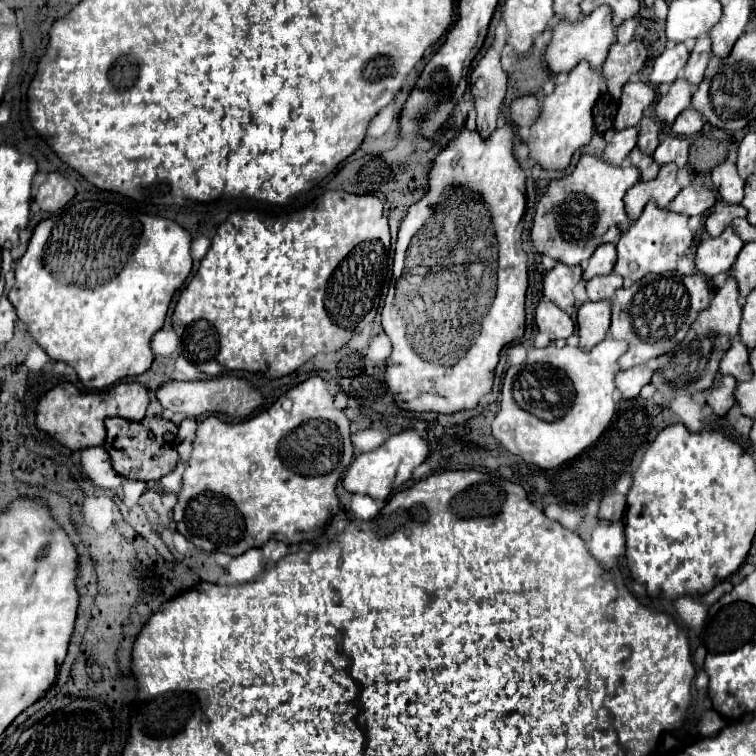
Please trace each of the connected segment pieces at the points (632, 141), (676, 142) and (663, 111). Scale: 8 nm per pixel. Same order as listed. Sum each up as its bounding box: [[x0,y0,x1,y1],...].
[[604,128,638,166],[652,138,688,168],[656,78,692,124]]

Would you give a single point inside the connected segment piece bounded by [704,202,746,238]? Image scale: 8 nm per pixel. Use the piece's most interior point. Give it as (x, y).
(722, 215)

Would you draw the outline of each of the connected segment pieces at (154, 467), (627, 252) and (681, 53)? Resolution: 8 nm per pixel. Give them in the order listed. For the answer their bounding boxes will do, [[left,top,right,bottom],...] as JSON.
[[104,418,180,482],[614,202,692,280],[648,44,690,86]]

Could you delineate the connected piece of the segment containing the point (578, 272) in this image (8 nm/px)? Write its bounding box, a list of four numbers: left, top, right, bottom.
[542,264,582,310]

